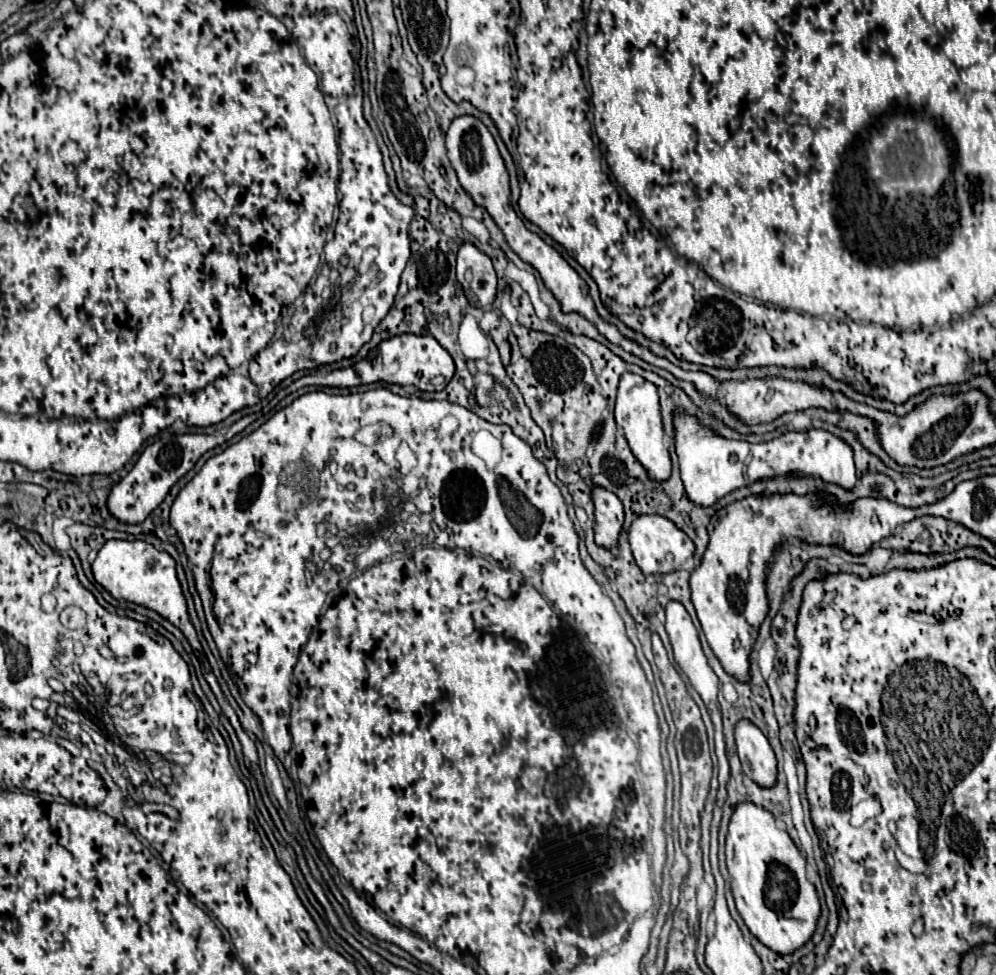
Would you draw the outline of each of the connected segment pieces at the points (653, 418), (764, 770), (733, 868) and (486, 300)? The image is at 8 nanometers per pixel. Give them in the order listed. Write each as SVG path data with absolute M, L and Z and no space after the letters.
M624 374L618 386L618 396L616 396L616 424L618 428L622 428L632 454L644 466L648 478L652 478L654 482L668 480L672 472L672 464L670 464L668 448L664 444L664 430L662 430L662 416L660 416L656 386L646 382L642 376Z
M740 720L734 736L744 774L752 778L758 786L774 786L778 776L776 756L762 730L758 730L748 720Z
M752 802L736 806L726 836L726 864L736 908L748 930L764 946L776 954L792 954L812 938L820 918L816 888L806 878L804 856L788 832L776 826L768 810Z
M464 244L458 250L456 278L464 288L464 294L474 308L484 308L496 298L496 272L486 254L474 244Z

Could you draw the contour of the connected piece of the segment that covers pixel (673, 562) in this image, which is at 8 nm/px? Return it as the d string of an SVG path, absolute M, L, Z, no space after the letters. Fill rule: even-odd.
M640 516L632 522L630 526L630 546L632 546L632 554L634 554L634 560L638 564L638 568L642 570L642 574L670 574L670 572L676 572L680 570L682 562L690 560L696 546L694 542L682 532L678 530L668 518L662 518L662 516Z

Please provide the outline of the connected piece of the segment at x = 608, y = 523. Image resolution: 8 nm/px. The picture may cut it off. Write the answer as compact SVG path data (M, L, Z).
M596 486L592 492L594 498L594 534L596 534L596 544L604 548L614 548L618 544L618 534L624 524L624 510L622 502L616 494Z

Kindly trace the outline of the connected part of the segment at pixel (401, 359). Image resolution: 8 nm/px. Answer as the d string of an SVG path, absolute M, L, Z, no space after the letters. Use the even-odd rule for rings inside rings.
M402 334L394 336L376 348L376 358L364 358L356 362L352 368L334 370L328 374L312 374L296 380L286 392L294 392L302 386L338 386L338 388L352 388L360 384L372 382L386 382L398 386L414 386L422 392L438 392L448 386L454 376L454 360L452 356L432 338L432 336L416 336L416 334Z

